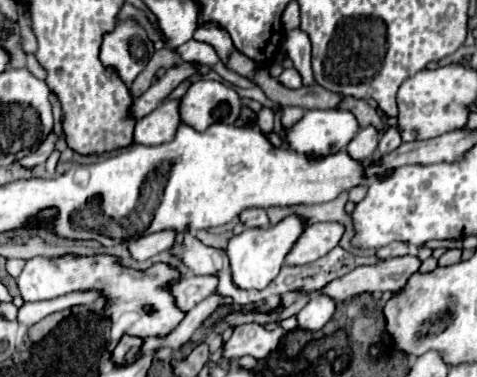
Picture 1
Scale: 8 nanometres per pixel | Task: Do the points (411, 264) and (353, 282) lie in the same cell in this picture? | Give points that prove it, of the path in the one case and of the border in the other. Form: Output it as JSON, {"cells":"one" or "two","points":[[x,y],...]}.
{"cells":"one","points":[[382,270]]}

